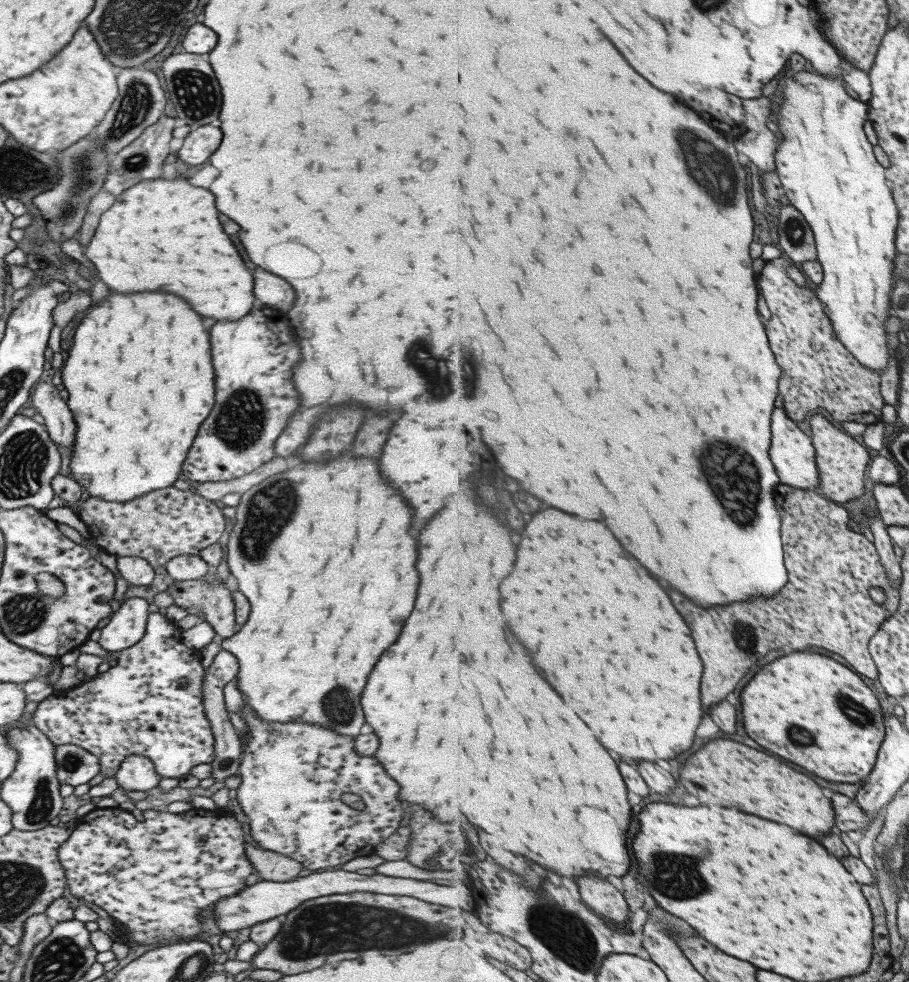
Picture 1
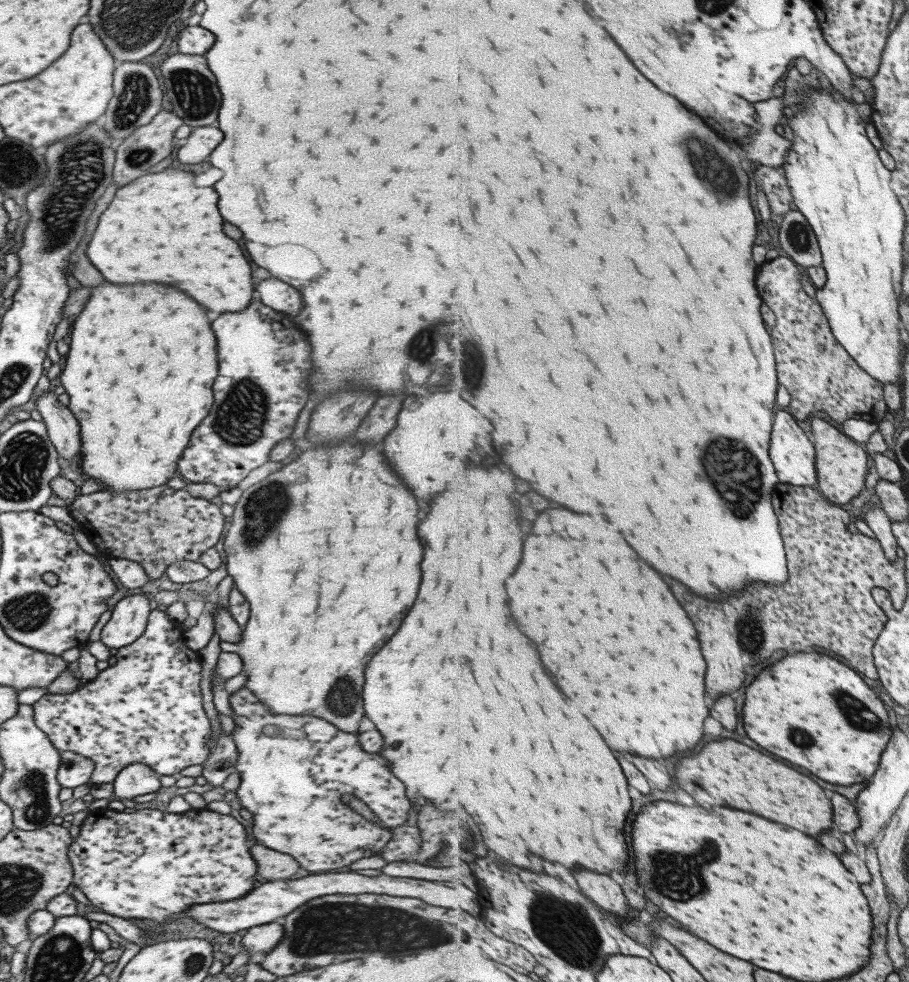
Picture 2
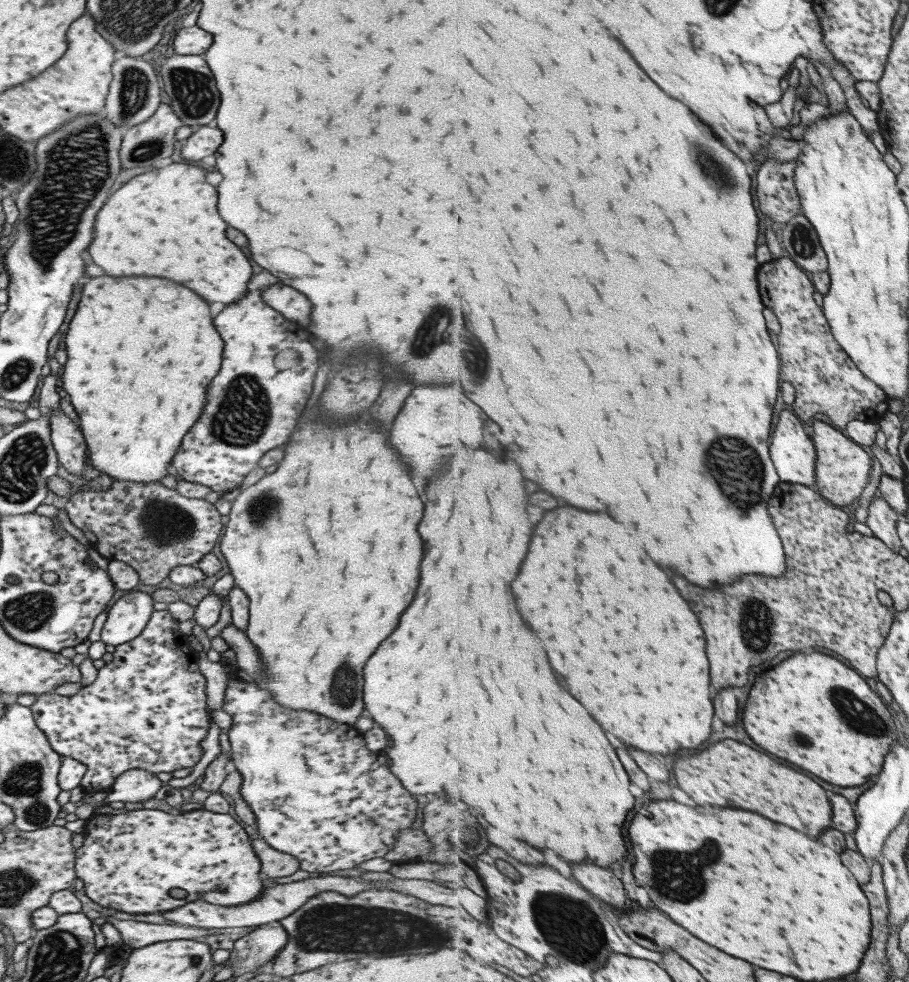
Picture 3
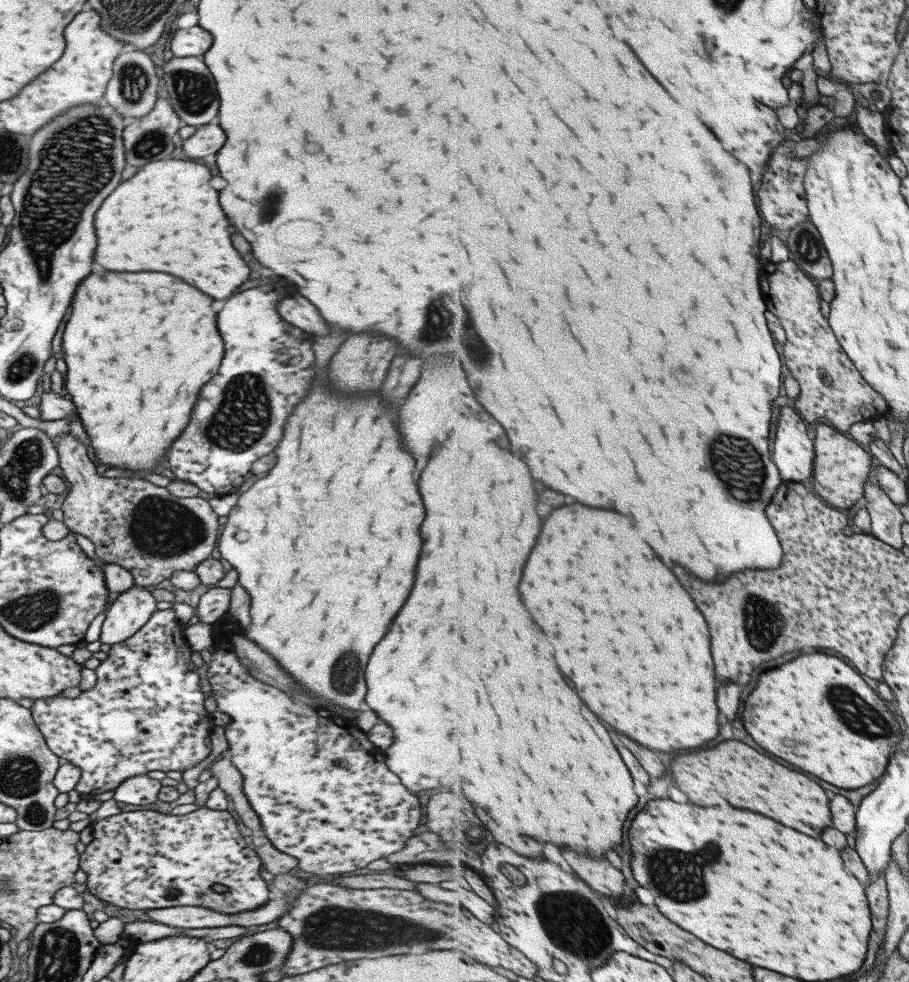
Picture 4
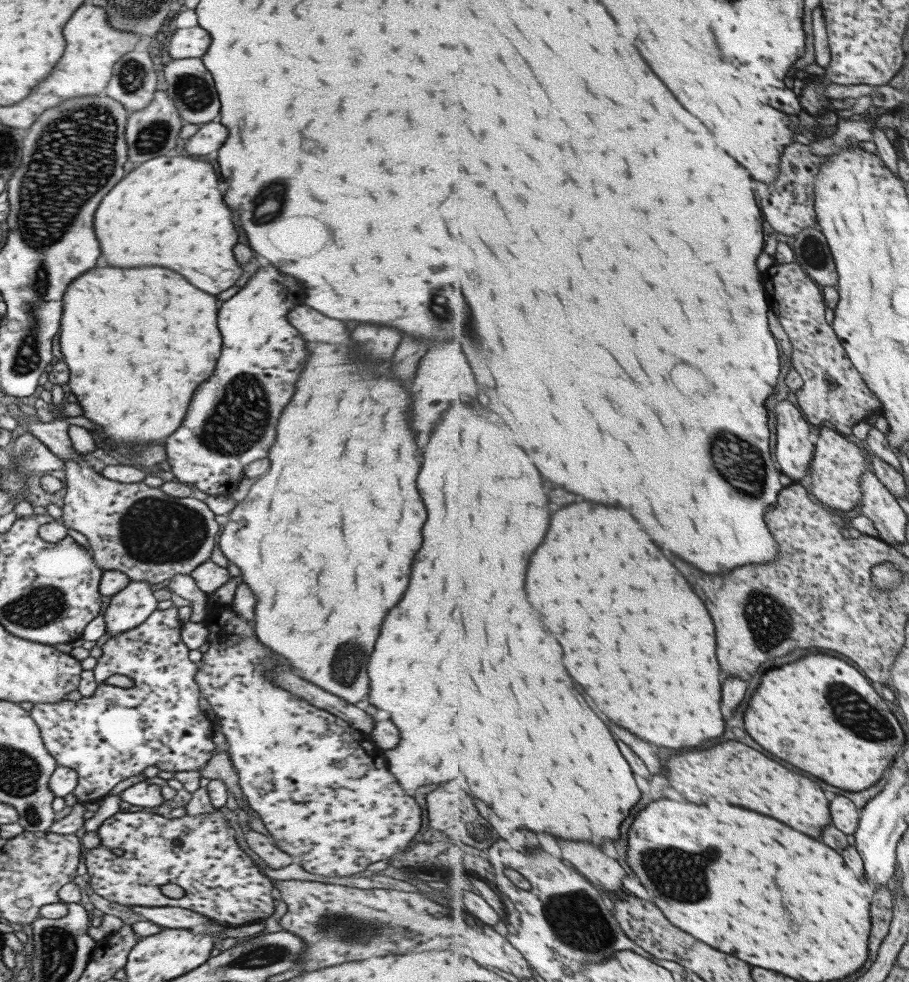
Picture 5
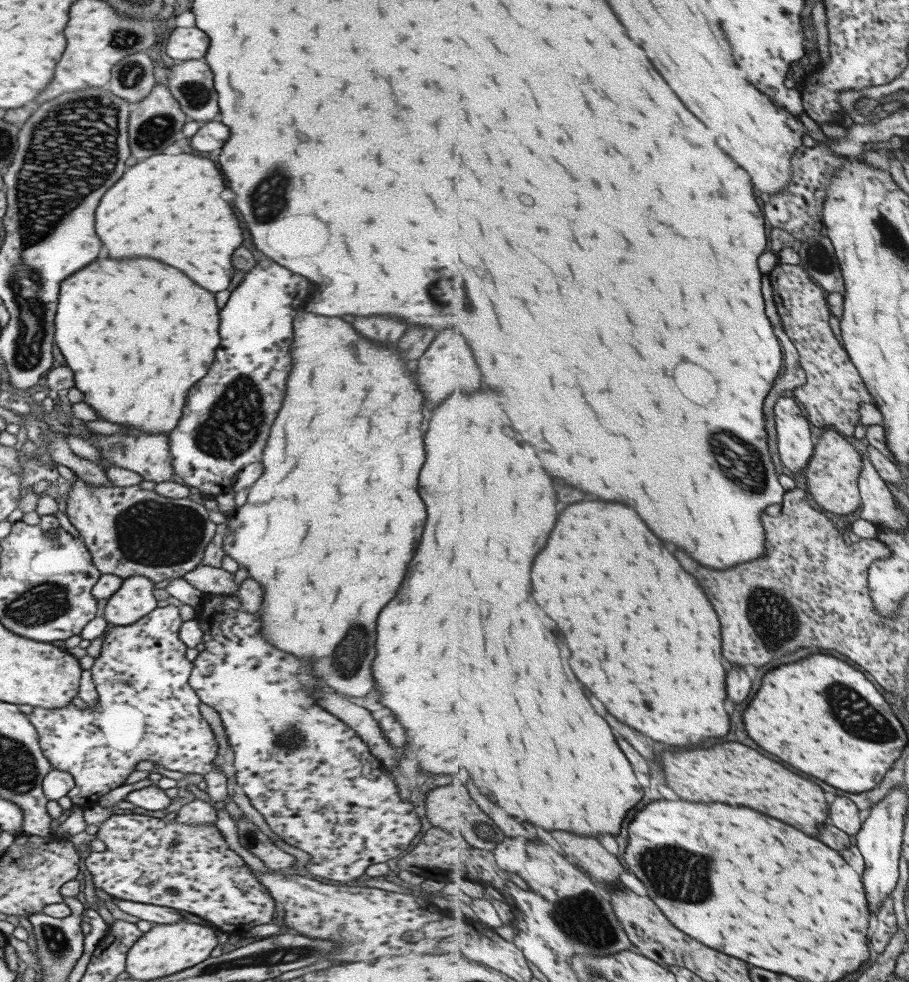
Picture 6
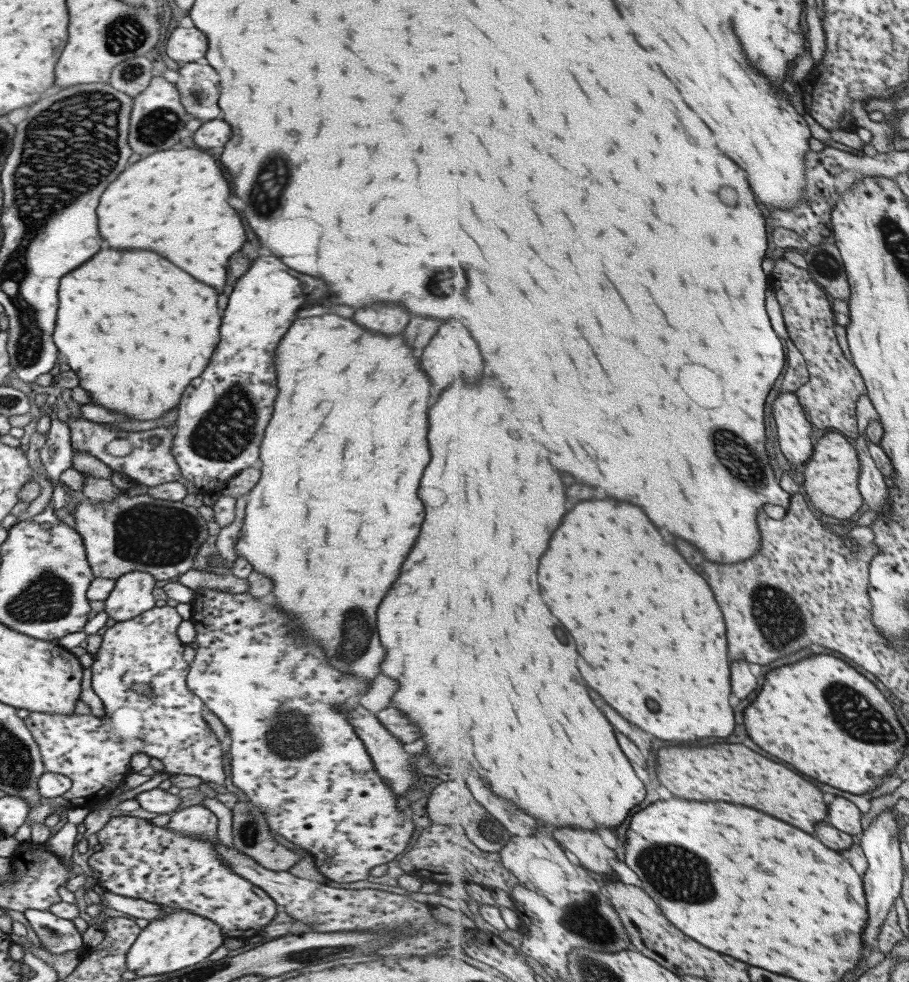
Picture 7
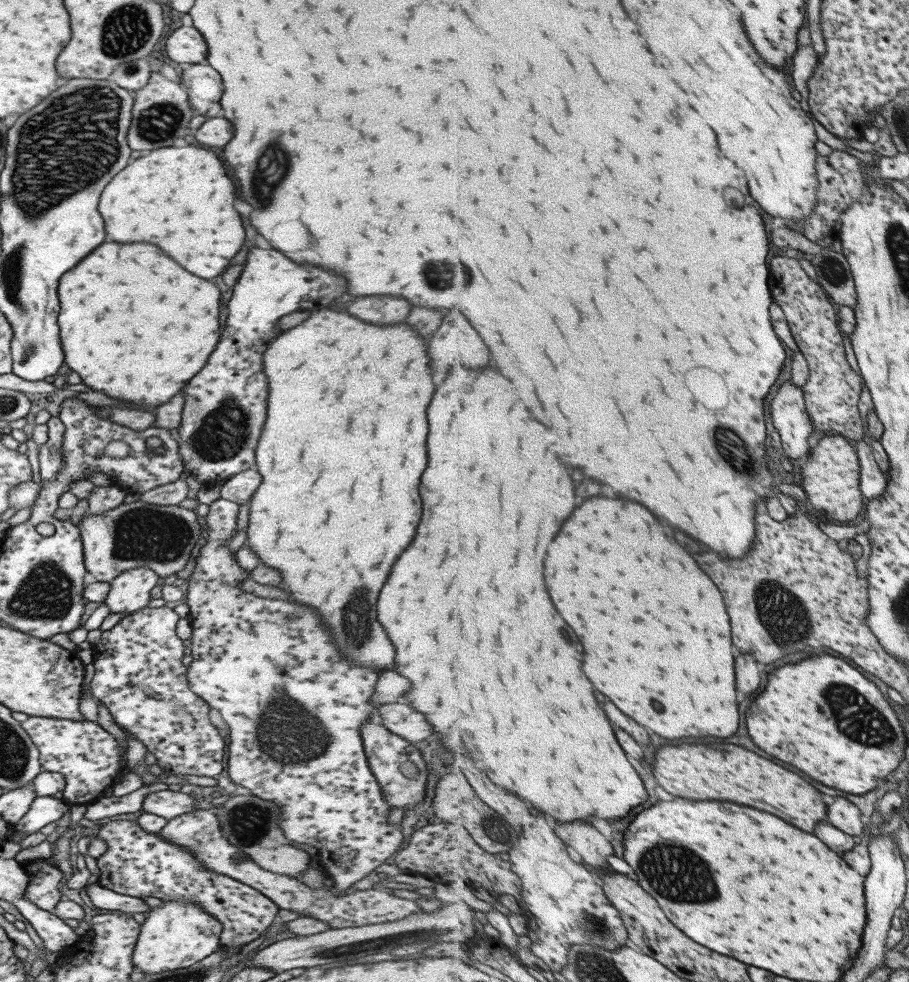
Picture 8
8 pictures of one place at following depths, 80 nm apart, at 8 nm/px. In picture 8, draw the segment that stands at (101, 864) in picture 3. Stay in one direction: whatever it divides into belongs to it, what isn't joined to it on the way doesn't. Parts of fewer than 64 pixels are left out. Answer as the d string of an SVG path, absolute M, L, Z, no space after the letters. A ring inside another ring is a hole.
M108 822L100 826L96 837L106 844L105 853L95 859L99 869L98 886L137 899L154 897L160 901L191 901L199 905L222 924L216 950L225 953L223 959L255 945L277 920L278 906L273 901L228 876L211 872L195 855L157 834L143 832L137 822Z

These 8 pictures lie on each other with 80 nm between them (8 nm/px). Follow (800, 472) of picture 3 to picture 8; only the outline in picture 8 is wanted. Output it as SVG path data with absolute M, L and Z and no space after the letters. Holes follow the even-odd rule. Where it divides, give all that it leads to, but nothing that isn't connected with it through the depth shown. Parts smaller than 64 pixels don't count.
M791 380L786 381L777 398L773 400L771 412L771 423L775 424L774 428L780 438L783 438L783 449L795 460L803 458L811 450L809 438L815 426L811 422L812 416L807 412L805 392L801 390L803 388Z

